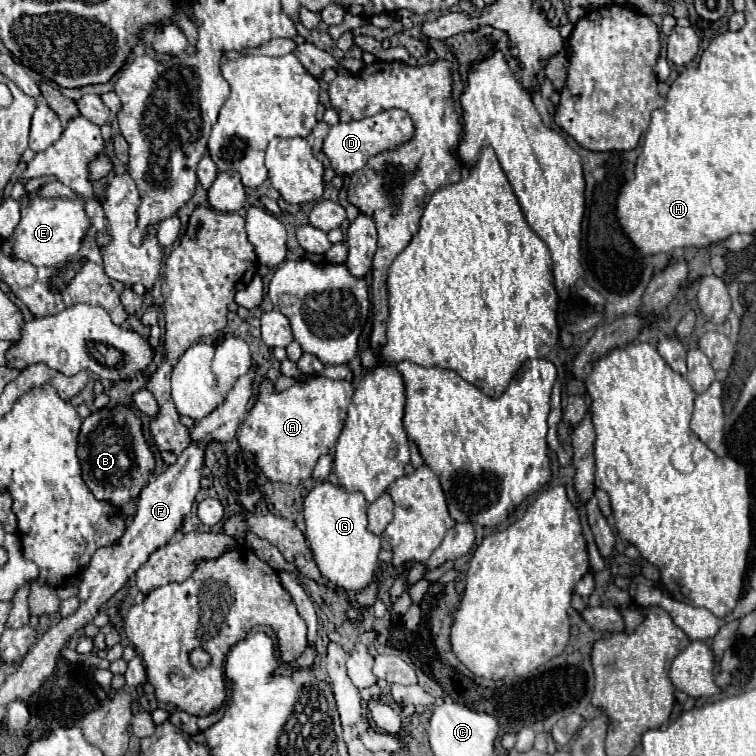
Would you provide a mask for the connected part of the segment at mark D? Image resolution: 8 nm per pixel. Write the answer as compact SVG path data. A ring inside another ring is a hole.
M388 109L382 111L374 117L366 117L360 121L350 121L350 123L336 123L330 127L326 139L324 139L324 153L330 159L334 171L338 175L352 175L354 171L362 169L370 157L376 153L388 151L388 149L398 149L400 145L408 143L414 137L414 125L408 113L402 109Z

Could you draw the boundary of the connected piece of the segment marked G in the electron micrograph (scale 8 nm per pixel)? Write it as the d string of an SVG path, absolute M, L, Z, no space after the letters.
M316 483L316 487L304 499L304 521L306 521L306 539L314 553L314 561L326 579L326 583L334 589L342 589L344 593L358 593L374 581L378 569L378 551L380 537L366 529L366 499L362 493L348 493L332 483Z

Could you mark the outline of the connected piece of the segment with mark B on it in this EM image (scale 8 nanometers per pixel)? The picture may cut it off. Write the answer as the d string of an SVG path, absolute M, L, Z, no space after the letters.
M106 405L104 409L94 409L82 421L78 435L78 457L84 483L94 497L108 501L118 509L140 495L156 467L156 455L144 437L142 421L138 419L136 409L126 405Z

